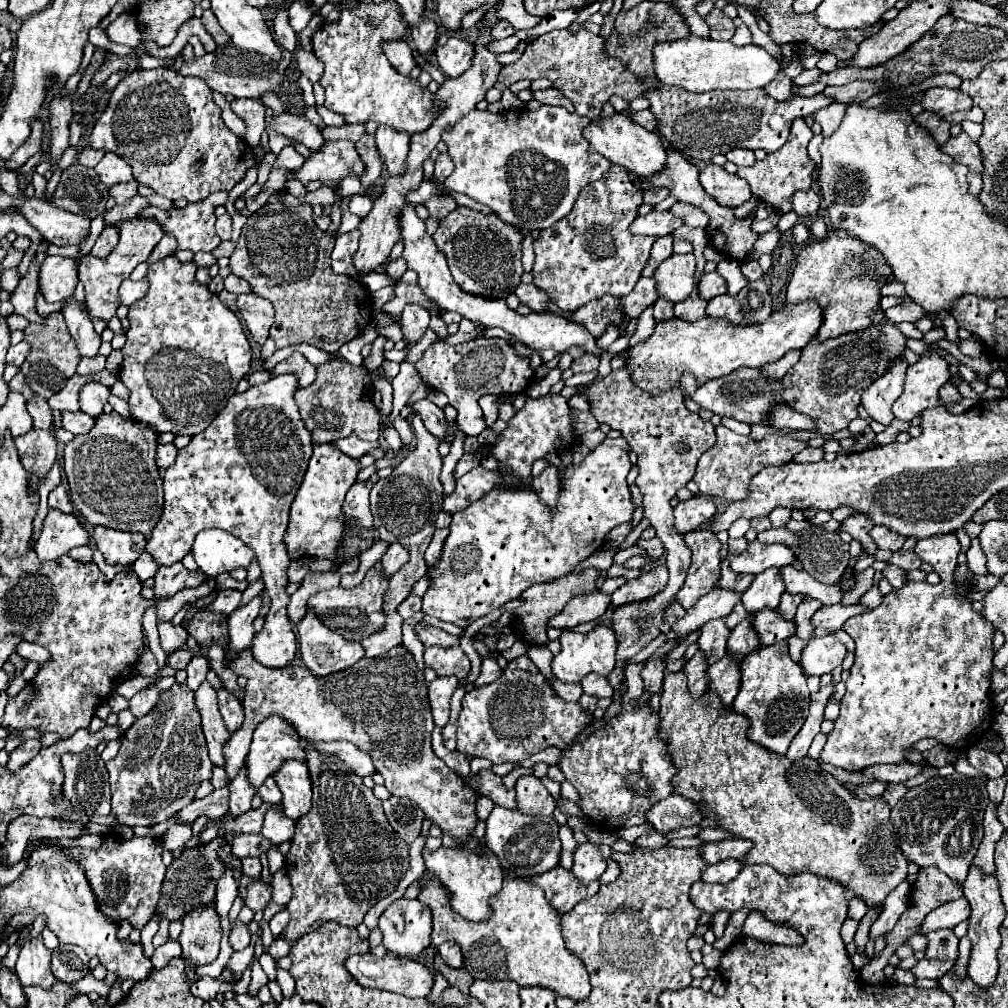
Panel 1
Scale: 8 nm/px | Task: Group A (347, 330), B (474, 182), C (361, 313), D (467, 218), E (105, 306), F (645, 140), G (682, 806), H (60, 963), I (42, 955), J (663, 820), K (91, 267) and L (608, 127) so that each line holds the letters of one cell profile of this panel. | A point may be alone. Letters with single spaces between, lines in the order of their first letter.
A C
B
D
E K
F L
G J
H
I

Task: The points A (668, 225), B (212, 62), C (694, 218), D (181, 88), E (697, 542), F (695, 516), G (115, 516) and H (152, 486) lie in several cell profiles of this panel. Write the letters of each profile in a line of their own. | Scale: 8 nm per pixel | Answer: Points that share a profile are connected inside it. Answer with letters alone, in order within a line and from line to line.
A
B
C
D
E
F
G H

